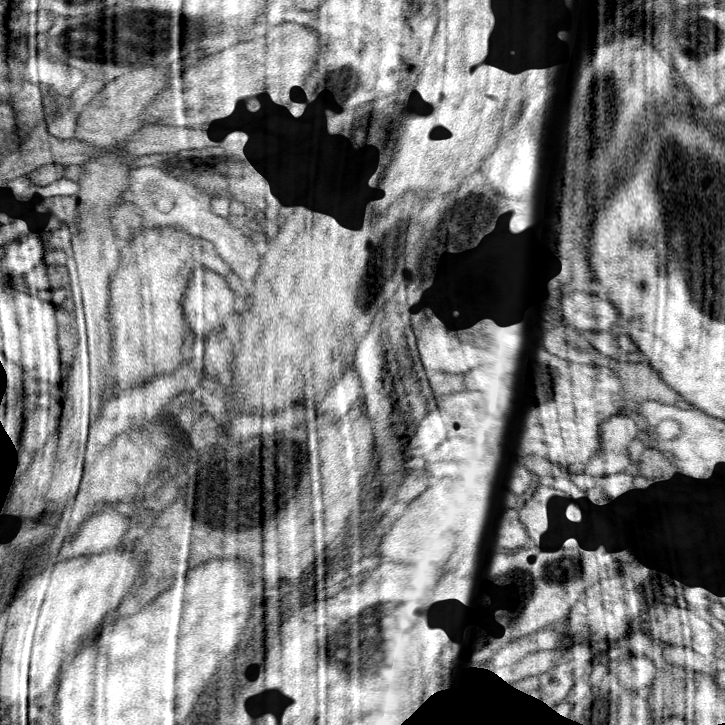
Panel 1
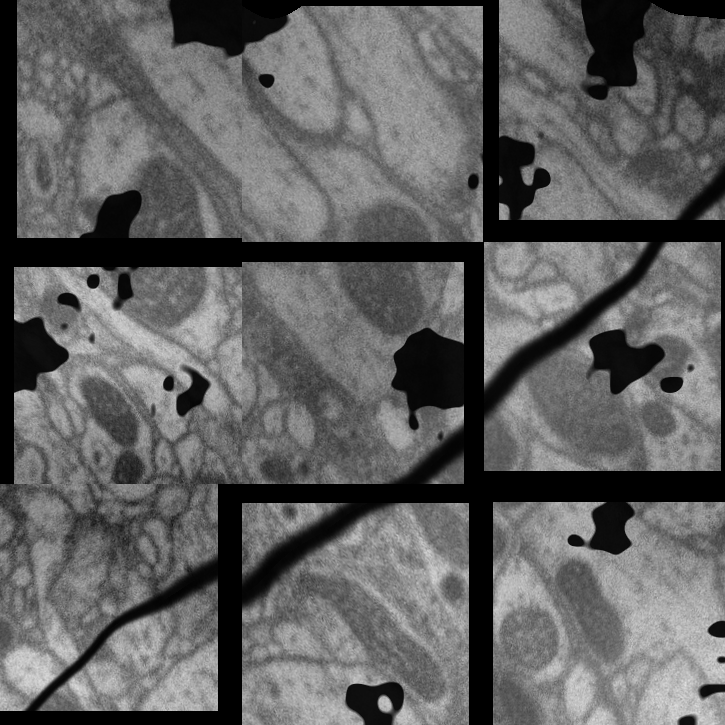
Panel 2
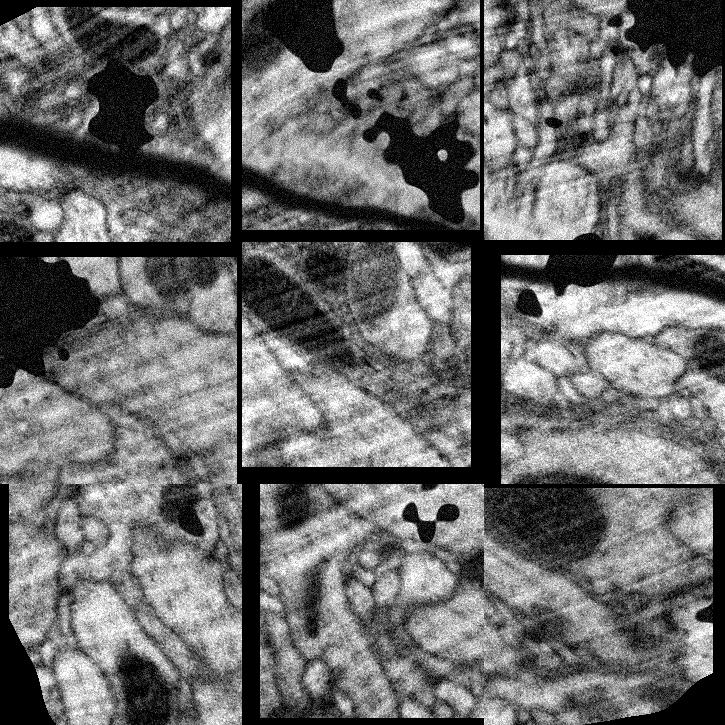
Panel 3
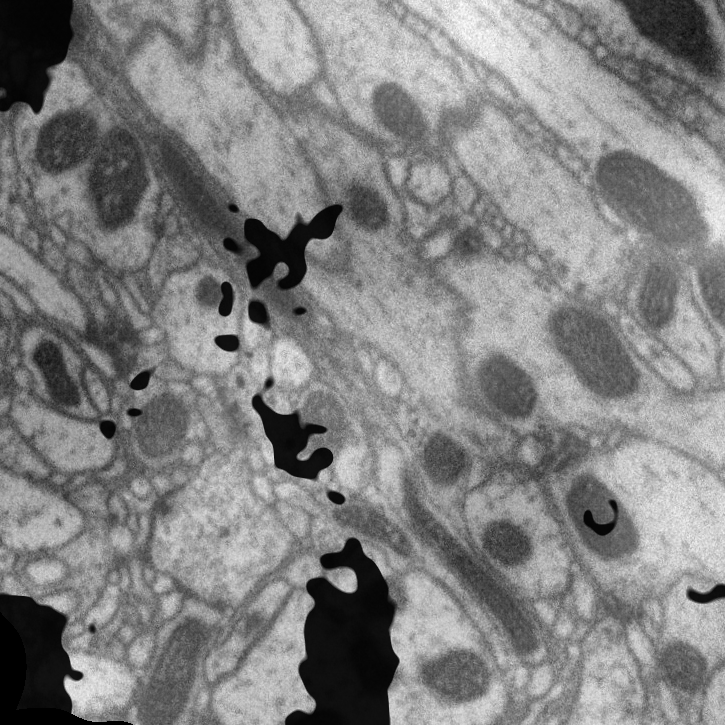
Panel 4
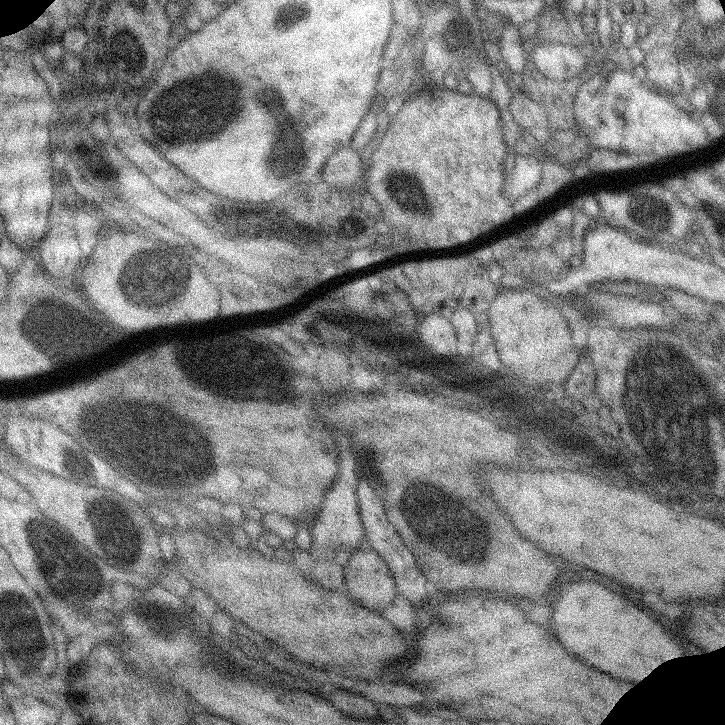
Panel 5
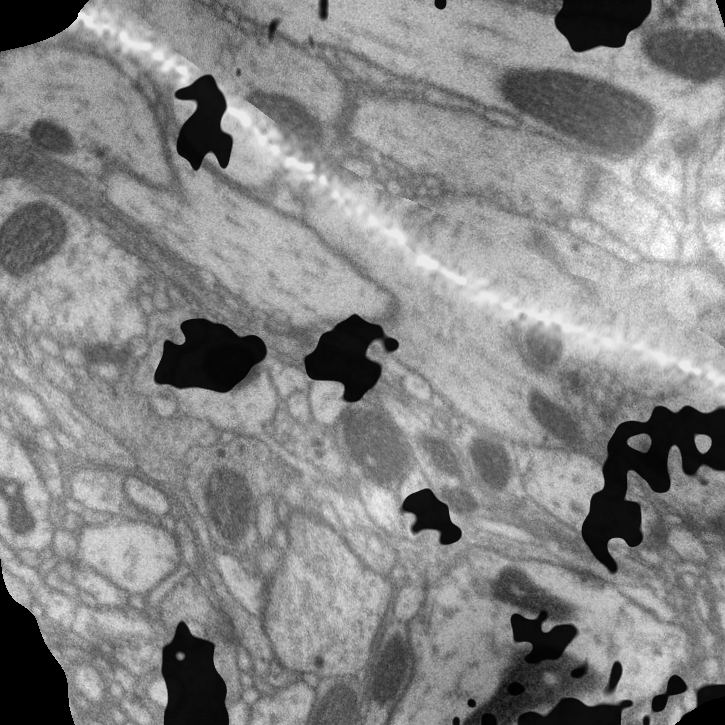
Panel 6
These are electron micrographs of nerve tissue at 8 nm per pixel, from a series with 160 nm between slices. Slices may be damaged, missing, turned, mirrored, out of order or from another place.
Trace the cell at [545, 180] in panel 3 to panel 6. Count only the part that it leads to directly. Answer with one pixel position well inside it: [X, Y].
[133, 555]

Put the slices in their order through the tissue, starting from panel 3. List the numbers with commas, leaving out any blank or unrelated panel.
3, 1, 2, 5, 4, 6

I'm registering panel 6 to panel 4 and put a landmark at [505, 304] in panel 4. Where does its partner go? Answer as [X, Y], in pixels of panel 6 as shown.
[471, 253]

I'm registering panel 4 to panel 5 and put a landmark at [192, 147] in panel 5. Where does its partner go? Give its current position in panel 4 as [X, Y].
[437, 645]

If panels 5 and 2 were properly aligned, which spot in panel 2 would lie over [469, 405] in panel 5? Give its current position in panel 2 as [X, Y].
[308, 368]

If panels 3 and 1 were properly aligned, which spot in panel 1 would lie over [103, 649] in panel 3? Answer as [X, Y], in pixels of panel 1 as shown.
[148, 6]

